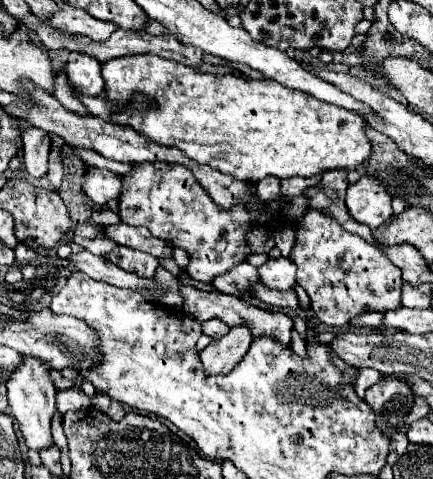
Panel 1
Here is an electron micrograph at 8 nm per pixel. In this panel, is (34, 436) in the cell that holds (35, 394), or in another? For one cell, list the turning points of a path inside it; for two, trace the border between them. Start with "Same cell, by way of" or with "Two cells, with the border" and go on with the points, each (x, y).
Same cell, by way of (32, 415)

